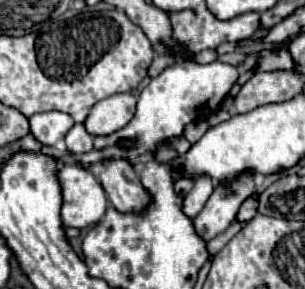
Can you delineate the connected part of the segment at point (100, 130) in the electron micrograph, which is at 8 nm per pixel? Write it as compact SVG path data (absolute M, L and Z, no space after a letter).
M130 92L112 94L112 96L96 102L96 106L92 106L84 126L92 136L112 134L130 122L130 118L134 116L134 108L136 108L134 94L130 94Z

